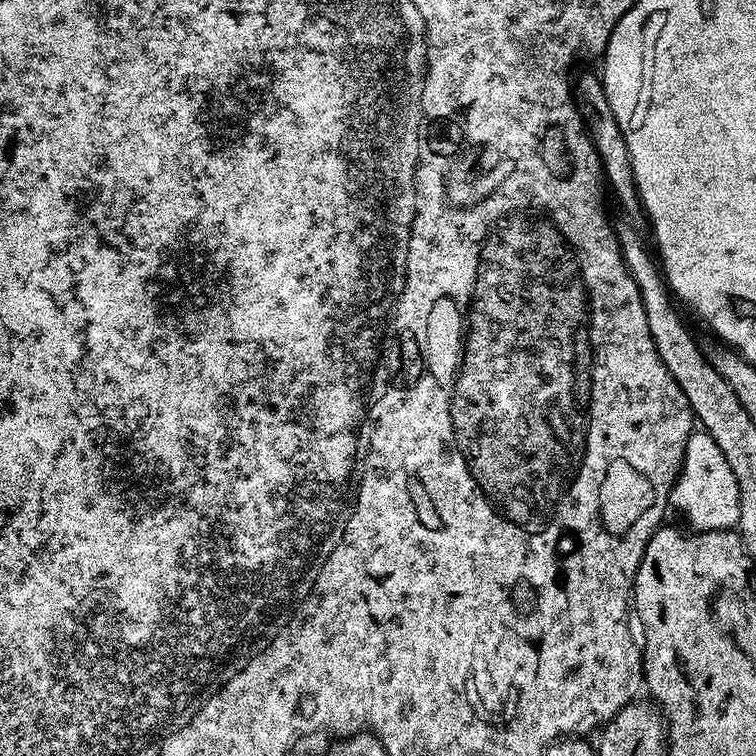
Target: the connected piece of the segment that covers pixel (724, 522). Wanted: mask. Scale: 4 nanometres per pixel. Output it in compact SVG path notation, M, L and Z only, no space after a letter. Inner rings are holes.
M693 431L691 438L686 442L684 465L672 483L668 503L688 519L687 527L692 530L704 525L707 531L732 530L739 525L740 491L738 482L734 478L734 470L730 470L730 462L726 462L726 454L718 450L714 438L710 438L707 432ZM700 504L704 504L704 512L700 512ZM707 520L708 524L704 524Z

